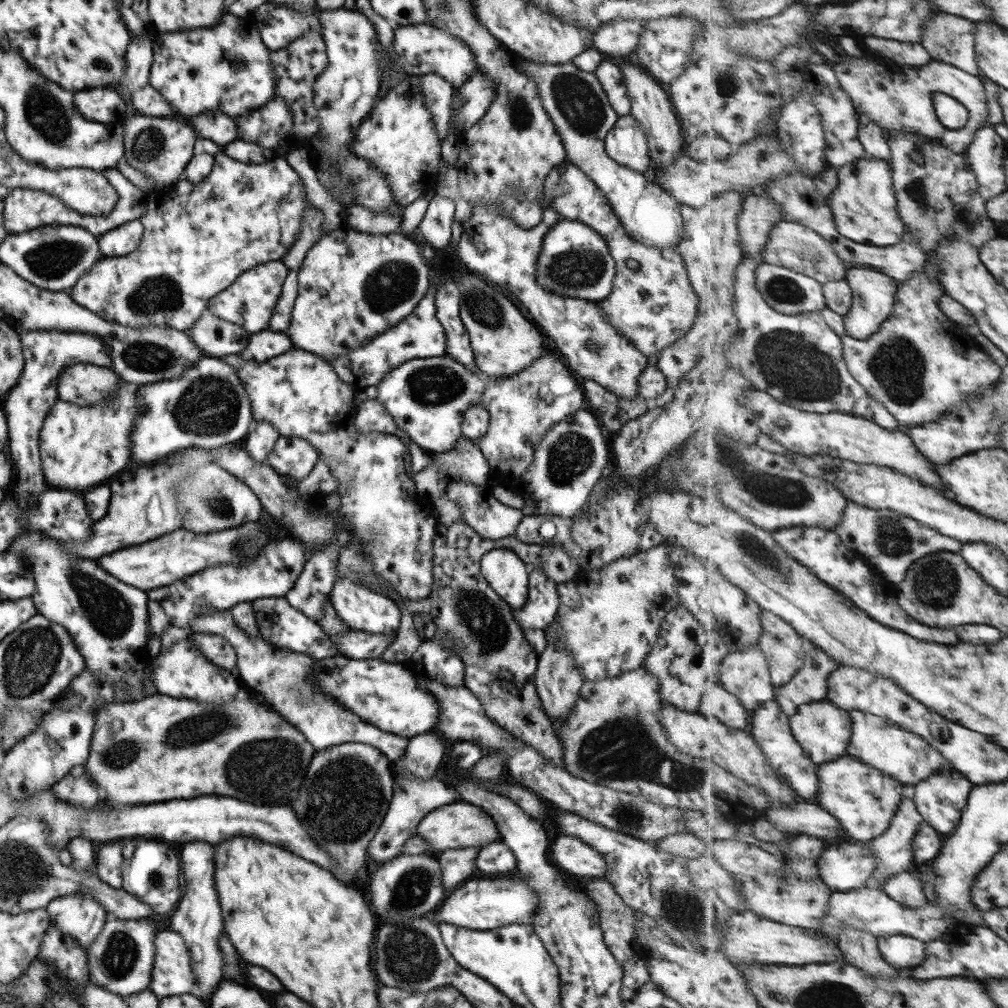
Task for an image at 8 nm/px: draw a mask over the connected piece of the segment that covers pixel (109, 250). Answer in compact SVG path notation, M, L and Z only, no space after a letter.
M139 219L126 222L125 225L97 236L99 250L104 256L110 257L134 252L140 245L143 234L144 226Z

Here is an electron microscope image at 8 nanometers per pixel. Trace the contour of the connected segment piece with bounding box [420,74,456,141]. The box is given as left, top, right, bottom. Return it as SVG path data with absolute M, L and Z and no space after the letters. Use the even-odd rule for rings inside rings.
M438 74L422 75L420 78L426 108L430 108L436 134L443 141L450 134L453 119L452 97L456 88Z

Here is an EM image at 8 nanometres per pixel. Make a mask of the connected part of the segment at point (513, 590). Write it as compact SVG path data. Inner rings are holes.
M507 549L490 550L481 559L481 572L496 594L509 606L520 608L529 594L529 567Z

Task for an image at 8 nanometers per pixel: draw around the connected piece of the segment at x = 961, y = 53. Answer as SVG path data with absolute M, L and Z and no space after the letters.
M941 13L926 23L922 44L930 50L934 60L954 64L980 77L983 71L978 64L977 32L976 21Z

